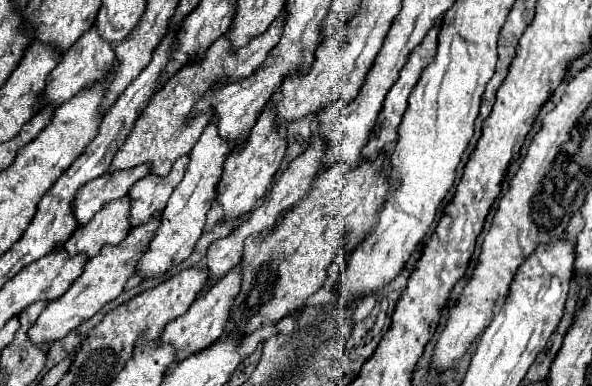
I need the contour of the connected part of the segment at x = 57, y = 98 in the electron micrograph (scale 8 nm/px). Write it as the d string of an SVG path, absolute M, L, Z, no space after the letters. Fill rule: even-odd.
M92 26L90 30L86 30L86 34L82 34L82 38L78 38L78 42L74 42L74 46L70 46L70 50L66 52L66 56L62 58L62 62L52 70L48 82L46 82L46 90L44 90L44 100L42 106L60 106L62 102L70 100L74 94L78 94L82 88L86 88L88 84L96 82L98 78L102 78L102 74L114 64L114 50L112 44L106 42L100 34L98 28Z

